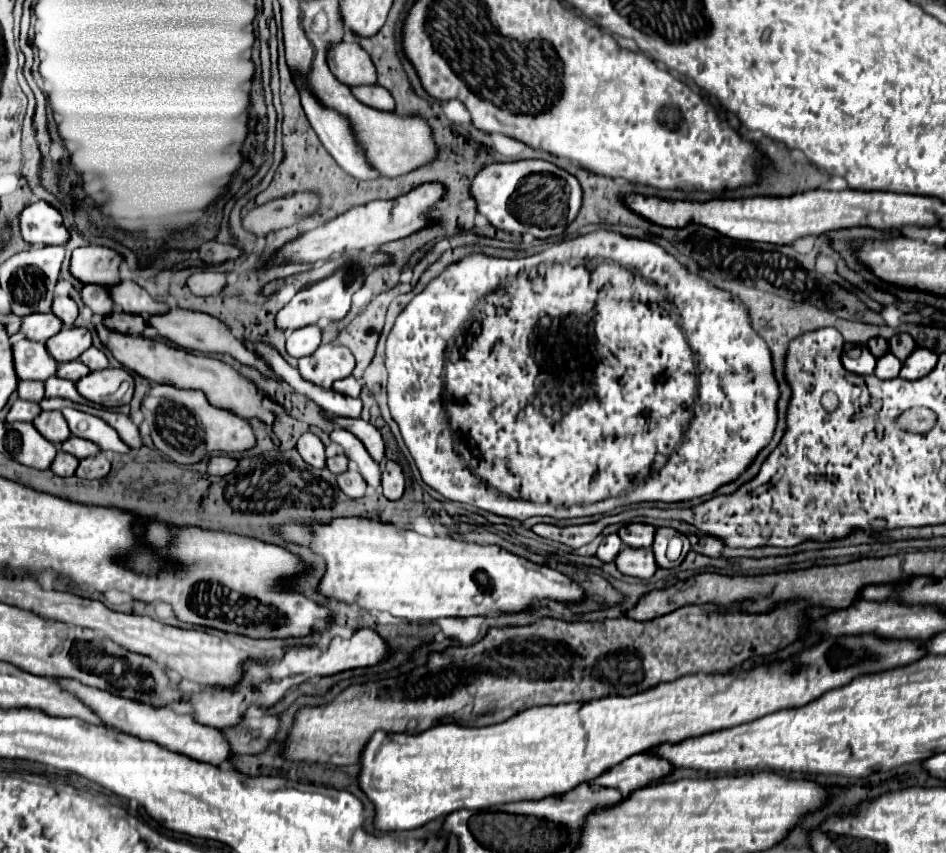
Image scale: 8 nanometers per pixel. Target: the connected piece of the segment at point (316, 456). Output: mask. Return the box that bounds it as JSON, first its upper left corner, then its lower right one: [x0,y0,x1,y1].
[298,434,326,468]

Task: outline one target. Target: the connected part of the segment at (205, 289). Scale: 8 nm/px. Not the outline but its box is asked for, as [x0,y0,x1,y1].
[188,272,226,296]

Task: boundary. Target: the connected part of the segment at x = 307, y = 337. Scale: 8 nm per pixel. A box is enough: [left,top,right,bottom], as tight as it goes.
[286,324,322,358]

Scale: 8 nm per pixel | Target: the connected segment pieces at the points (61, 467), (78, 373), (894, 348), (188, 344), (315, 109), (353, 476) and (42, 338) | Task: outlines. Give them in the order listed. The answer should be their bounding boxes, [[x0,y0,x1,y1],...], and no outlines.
[[50,450,78,476],[56,360,90,380],[888,332,916,362],[146,308,270,372],[300,84,380,180],[338,466,366,498],[20,312,62,342]]

